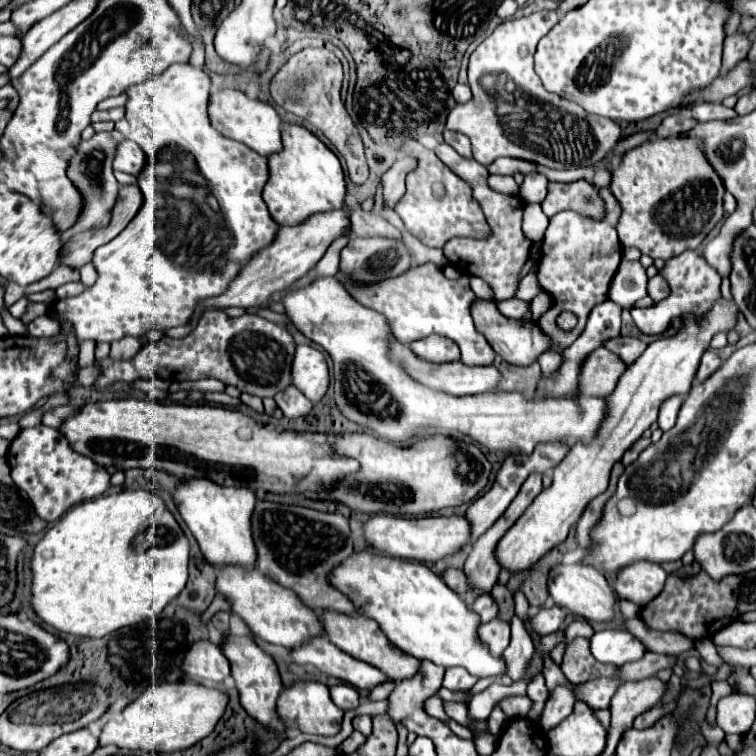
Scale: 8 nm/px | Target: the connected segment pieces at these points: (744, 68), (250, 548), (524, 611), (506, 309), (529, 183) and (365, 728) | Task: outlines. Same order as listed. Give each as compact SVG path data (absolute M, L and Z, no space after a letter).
M742 60L734 70L730 70L726 76L718 76L710 88L698 90L690 96L690 100L706 100L706 102L720 102L722 98L736 94L738 90L750 86L750 62Z
M206 478L182 482L174 492L174 502L178 510L196 536L200 550L208 564L214 568L240 566L246 570L256 568L256 546L250 530L250 518L256 506L256 496L246 488L224 488Z
M517 591L513 595L514 603L515 603L515 614L524 620L529 618L529 603L525 597L525 595L521 591Z
M510 298L510 300L506 300L506 302L498 302L498 310L500 310L504 316L508 316L508 318L520 320L520 318L524 318L524 316L528 314L530 302L520 300L520 298Z
M530 172L530 174L526 174L526 178L520 186L520 196L526 202L542 202L548 194L548 184L550 184L550 180L544 174Z
M368 714L356 716L356 718L352 720L352 726L354 726L354 730L362 732L364 736L368 736L368 734L372 732L372 716L368 716Z

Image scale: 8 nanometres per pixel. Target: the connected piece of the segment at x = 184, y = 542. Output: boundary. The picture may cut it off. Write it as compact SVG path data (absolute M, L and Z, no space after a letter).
M124 490L124 492L118 492L118 494L100 496L100 498L82 502L82 504L74 506L72 510L68 510L68 514L64 514L64 518L58 524L50 526L48 532L44 534L44 538L36 544L34 558L32 558L32 574L34 574L32 606L46 624L54 626L60 632L70 632L70 634L76 634L76 636L102 638L102 636L106 636L114 630L120 630L124 626L132 626L132 624L138 624L138 622L148 620L152 616L158 616L164 610L164 606L184 590L186 580L188 580L188 560L190 560L190 542L184 536L178 522L174 520L174 516L170 514L170 510L166 508L164 500L158 494L152 494L148 490Z

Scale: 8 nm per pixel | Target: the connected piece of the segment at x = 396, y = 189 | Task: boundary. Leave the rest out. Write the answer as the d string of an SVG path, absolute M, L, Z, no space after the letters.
M400 158L394 162L394 166L382 176L382 198L384 208L394 210L404 194L404 178L406 174L416 166L414 158Z

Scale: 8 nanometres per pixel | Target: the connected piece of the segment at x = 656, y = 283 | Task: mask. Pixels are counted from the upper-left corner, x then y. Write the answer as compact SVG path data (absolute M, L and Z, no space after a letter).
M656 274L654 278L650 278L650 280L648 280L648 296L650 296L650 298L654 298L654 302L664 300L664 298L668 296L668 292L670 292L668 282L666 282L660 274Z

